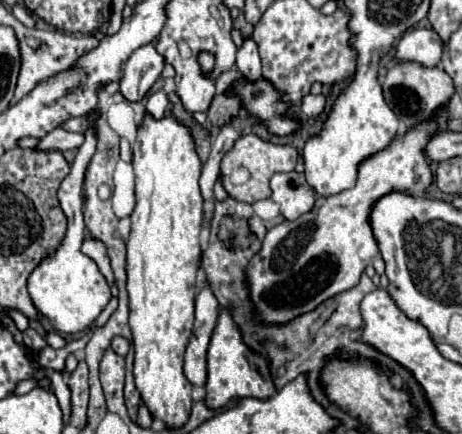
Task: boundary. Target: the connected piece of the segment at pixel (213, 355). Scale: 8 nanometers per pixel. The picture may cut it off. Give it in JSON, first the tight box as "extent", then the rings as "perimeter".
{"extent":[205,310,275,408],"perimeter":[[[223,310],[219,314],[217,326],[211,336],[209,352],[207,352],[207,384],[205,384],[205,404],[209,408],[225,408],[231,400],[241,400],[241,398],[271,398],[275,394],[273,378],[269,374],[269,368],[265,366],[263,370],[257,370],[247,364],[247,346],[241,342],[241,334],[237,326],[231,320],[231,314]]]}

